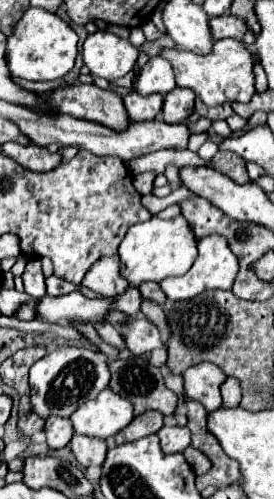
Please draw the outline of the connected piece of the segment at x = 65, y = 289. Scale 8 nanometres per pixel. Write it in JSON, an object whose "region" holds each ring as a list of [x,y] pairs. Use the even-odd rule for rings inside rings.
{"region":[[[50,276],[46,278],[46,286],[48,286],[48,296],[56,298],[56,296],[62,296],[62,294],[70,294],[76,290],[80,291],[87,298],[97,298],[99,294],[86,290],[82,284],[74,284],[74,282],[66,282],[64,278],[58,278],[58,276]]]}

